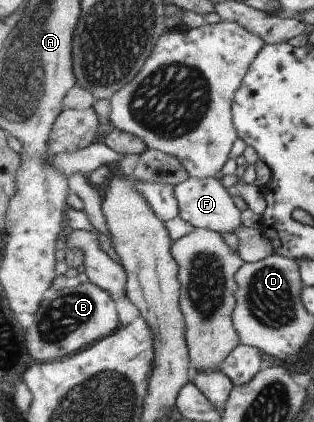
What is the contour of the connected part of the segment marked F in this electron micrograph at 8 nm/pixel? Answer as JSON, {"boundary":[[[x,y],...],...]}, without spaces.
{"boundary":[[[187,179],[175,186],[175,197],[177,197],[180,217],[197,228],[208,228],[218,233],[235,234],[241,229],[241,211],[235,205],[229,188],[223,187],[219,179]]]}

